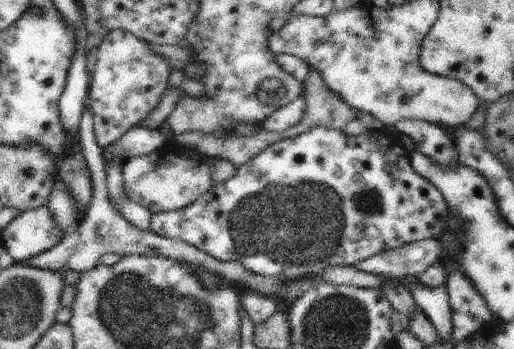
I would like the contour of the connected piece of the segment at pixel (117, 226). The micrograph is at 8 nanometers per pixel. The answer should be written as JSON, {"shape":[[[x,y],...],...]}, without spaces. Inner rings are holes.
{"shape":[[[89,107],[82,112],[79,127],[79,143],[82,148],[83,156],[87,161],[90,175],[92,176],[93,198],[86,215],[81,224],[71,234],[65,234],[63,240],[47,252],[38,254],[35,258],[25,262],[26,265],[52,270],[55,272],[65,272],[65,270],[76,270],[79,273],[86,273],[97,266],[97,260],[103,254],[121,254],[127,255],[151,255],[154,257],[163,257],[166,259],[179,259],[182,262],[189,263],[193,267],[199,267],[211,275],[217,277],[220,281],[227,280],[231,284],[247,286],[253,292],[262,294],[266,297],[284,299],[288,285],[297,283],[297,279],[287,279],[284,275],[274,277],[261,276],[251,272],[244,264],[237,261],[222,261],[214,256],[199,250],[192,244],[183,242],[179,239],[170,239],[159,236],[149,230],[142,231],[128,220],[125,220],[121,213],[115,210],[108,193],[106,183],[106,168],[104,164],[103,149],[97,144],[94,133],[94,122],[92,112]],[[290,280],[290,282],[288,281]]]}

